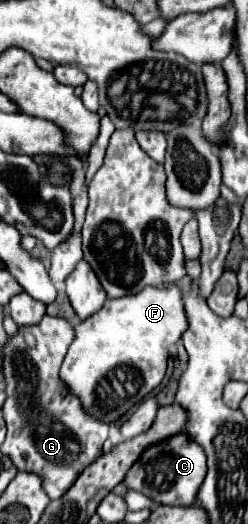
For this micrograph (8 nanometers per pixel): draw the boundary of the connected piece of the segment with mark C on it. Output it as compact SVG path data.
M179 433L145 449L141 459L137 459L137 463L127 471L123 481L129 489L147 495L151 501L159 505L187 507L197 501L197 491L205 481L205 471L207 459L205 451L201 451L201 445L189 439L189 435Z

